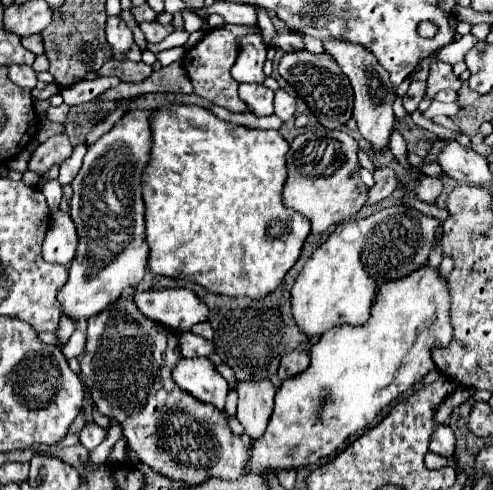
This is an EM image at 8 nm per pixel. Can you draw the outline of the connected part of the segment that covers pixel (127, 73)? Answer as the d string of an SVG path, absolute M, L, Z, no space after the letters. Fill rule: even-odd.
M114 59L106 61L100 69L98 69L100 77L118 77L124 83L140 83L150 75L150 65L146 63L132 63L132 61L124 61L124 63L114 63Z

